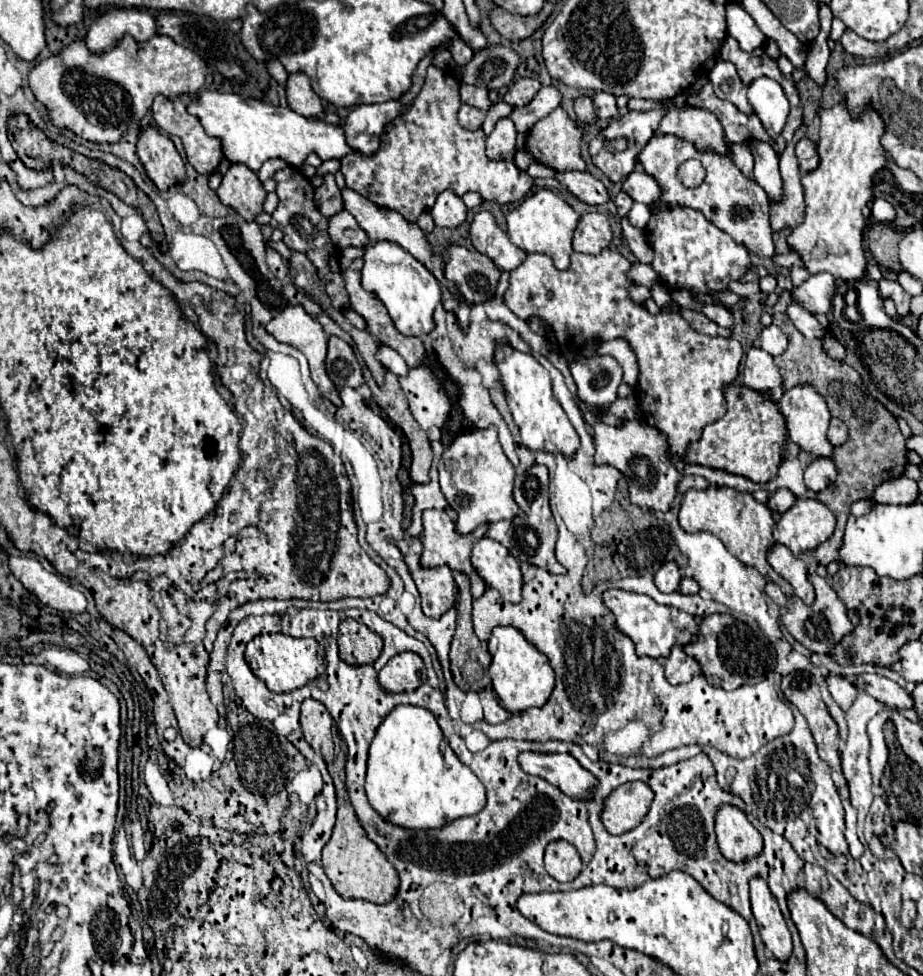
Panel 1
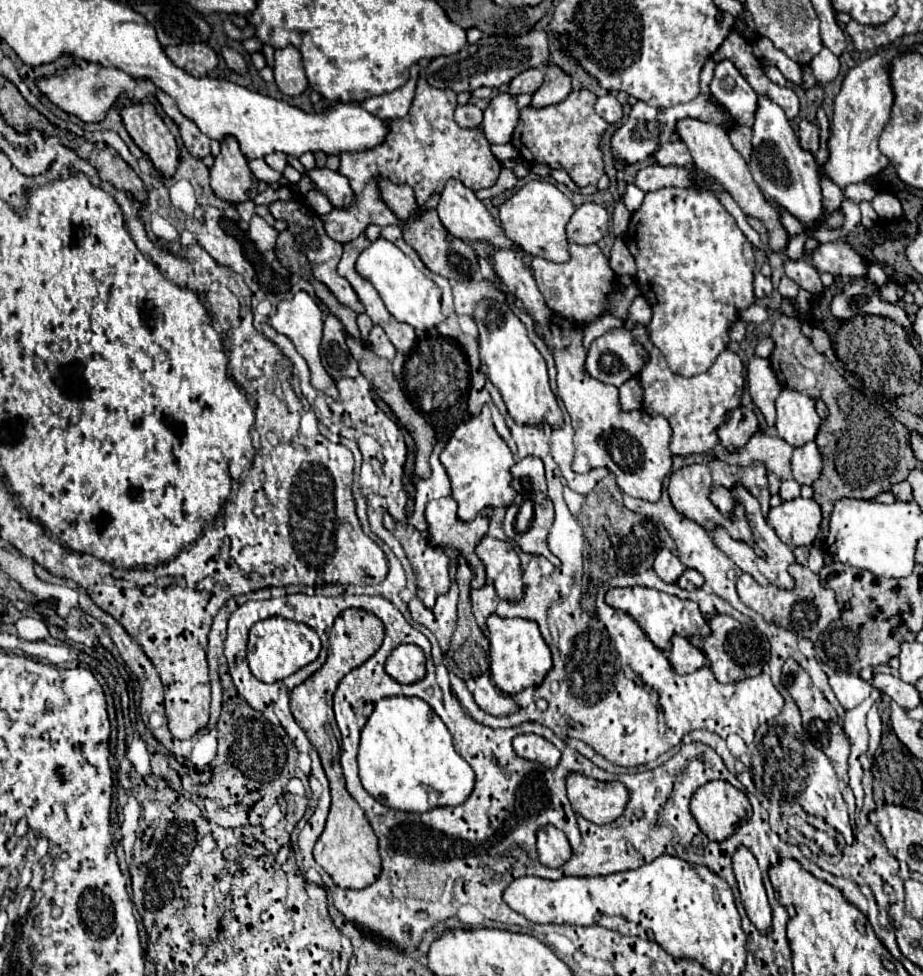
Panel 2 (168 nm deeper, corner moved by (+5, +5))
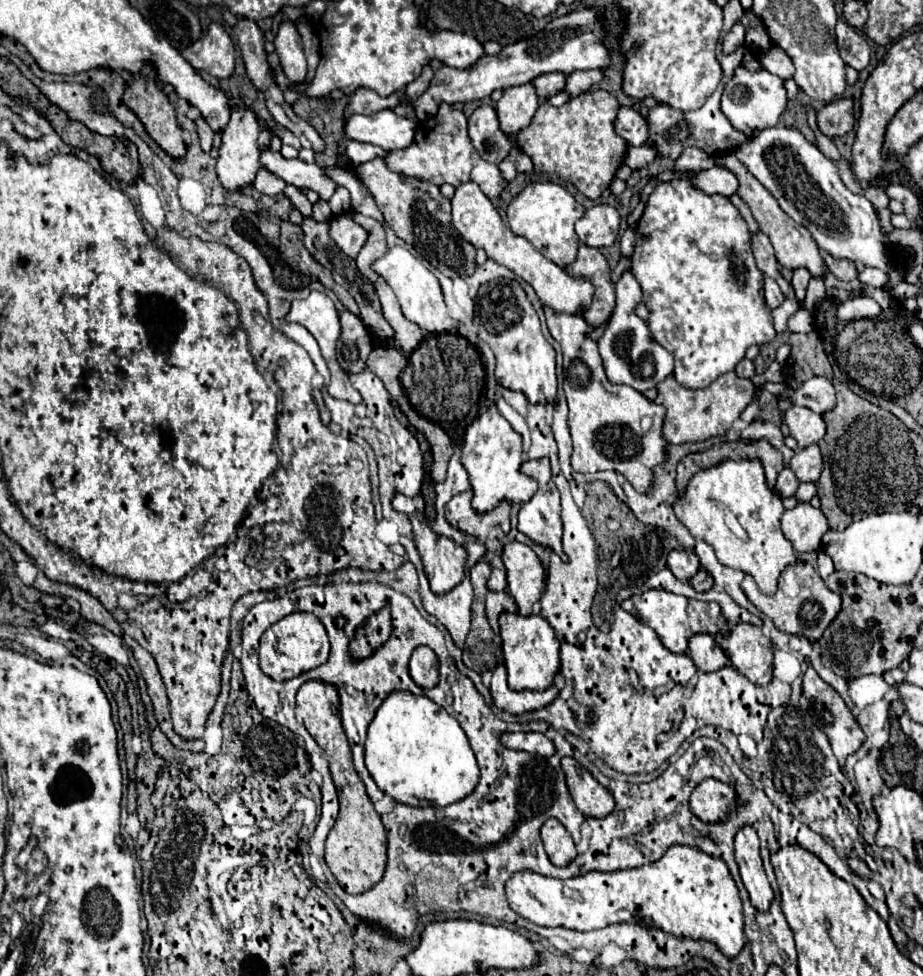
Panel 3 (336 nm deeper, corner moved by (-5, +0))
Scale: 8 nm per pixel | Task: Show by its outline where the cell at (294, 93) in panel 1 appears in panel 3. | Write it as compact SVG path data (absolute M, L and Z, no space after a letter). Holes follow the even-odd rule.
M283 22L275 36L275 50L279 54L285 76L291 84L301 84L307 74L307 60L303 54L303 42L297 28L291 22Z

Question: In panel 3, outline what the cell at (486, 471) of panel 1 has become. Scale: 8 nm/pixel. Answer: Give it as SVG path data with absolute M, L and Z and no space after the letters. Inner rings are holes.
M489 406L481 412L481 416L467 428L461 464L465 466L471 490L473 490L473 508L479 514L491 512L499 502L507 500L511 504L525 504L537 490L537 482L519 472L523 462L523 446L521 436L511 428L511 424L497 414L495 406Z

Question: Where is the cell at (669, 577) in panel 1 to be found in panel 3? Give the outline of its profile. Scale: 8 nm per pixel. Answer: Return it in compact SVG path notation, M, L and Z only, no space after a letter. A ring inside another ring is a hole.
M673 550L667 558L667 568L675 578L689 582L699 570L699 558L689 550Z

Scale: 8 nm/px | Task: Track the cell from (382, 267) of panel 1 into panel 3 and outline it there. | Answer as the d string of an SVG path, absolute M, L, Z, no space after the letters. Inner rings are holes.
M395 246L385 256L375 260L371 264L371 268L389 284L389 288L393 290L393 294L397 296L397 300L401 304L403 316L407 320L415 322L421 330L435 334L435 332L447 332L447 330L457 328L457 322L453 318L449 318L449 314L447 314L447 306L445 306L443 292L441 292L437 278L409 250Z

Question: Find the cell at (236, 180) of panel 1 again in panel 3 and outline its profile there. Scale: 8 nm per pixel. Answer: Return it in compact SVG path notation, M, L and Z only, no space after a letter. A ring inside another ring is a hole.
M231 98L231 104L235 106L231 112L231 120L223 132L223 146L219 150L219 160L217 160L217 176L229 192L237 192L249 184L253 184L257 170L261 168L259 164L259 146L257 146L257 136L261 132L261 124L257 122L257 116L251 108L245 108L239 98Z

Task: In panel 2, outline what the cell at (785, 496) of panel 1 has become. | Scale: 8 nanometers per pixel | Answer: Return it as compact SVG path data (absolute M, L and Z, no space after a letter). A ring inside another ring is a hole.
M793 479L781 481L779 495L781 495L783 501L791 501L791 499L797 499L797 497L799 497L799 489L801 489L801 485L799 485L797 481L793 481Z

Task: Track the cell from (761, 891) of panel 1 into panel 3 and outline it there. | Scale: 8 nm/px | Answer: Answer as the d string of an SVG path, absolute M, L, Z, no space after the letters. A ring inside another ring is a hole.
M743 826L735 836L735 858L739 864L739 872L743 884L749 892L751 904L759 912L769 912L773 902L773 890L763 870L761 854L759 854L759 838L751 826Z

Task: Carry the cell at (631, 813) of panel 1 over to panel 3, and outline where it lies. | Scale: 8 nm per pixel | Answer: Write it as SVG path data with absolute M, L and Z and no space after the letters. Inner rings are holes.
M573 758L561 760L575 806L587 818L605 818L615 810L615 798Z

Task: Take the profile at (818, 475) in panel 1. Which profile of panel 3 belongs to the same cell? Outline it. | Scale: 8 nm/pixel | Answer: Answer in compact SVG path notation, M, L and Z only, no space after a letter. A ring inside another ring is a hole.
M811 444L803 450L799 450L791 458L791 470L799 478L799 482L817 482L823 470L823 458L817 444Z

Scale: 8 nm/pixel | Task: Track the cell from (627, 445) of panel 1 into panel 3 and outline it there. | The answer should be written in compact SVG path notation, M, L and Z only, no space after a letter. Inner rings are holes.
M545 306L545 318L551 336L563 348L563 390L569 404L569 428L573 438L571 466L581 474L611 470L613 466L637 492L651 492L653 468L669 458L669 442L663 440L665 408L647 400L631 386L611 384L607 380L597 342L589 336L593 326L581 316L557 314Z

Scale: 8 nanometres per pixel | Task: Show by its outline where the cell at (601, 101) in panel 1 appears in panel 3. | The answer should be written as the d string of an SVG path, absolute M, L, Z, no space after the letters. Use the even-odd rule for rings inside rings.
M621 106L615 118L615 132L625 138L633 146L641 146L647 142L647 122L633 108Z

